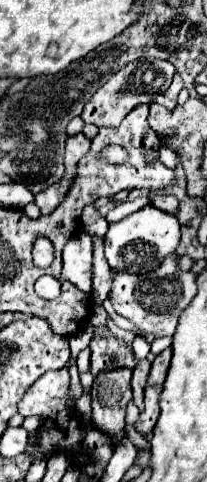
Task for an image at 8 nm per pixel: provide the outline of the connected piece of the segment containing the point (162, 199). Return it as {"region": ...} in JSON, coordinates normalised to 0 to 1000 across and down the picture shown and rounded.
{"region":[[[783,402],[783,407],[744,407],[744,415],[734,415],[773,436],[792,436],[792,440],[821,440],[821,444],[860,444],[860,432],[870,432],[870,419],[841,411],[841,407],[821,407],[821,402]]]}

